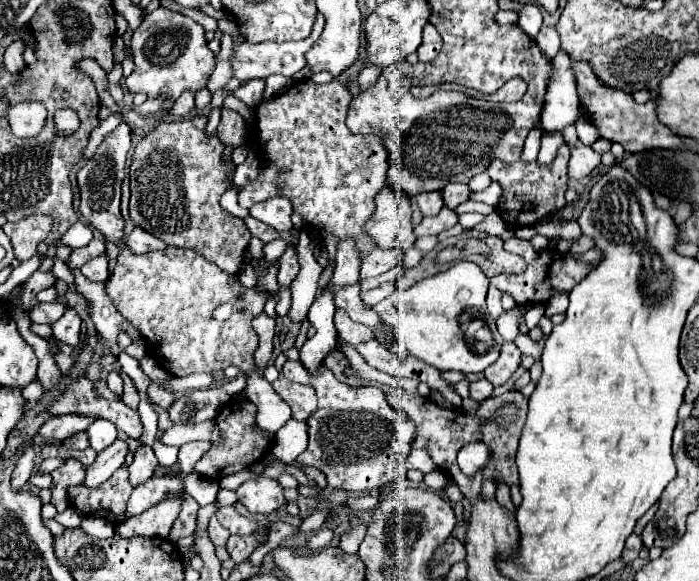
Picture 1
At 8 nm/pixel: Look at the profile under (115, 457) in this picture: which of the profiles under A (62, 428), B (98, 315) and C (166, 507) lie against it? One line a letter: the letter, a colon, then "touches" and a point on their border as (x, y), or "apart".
A: apart
B: apart
C: apart

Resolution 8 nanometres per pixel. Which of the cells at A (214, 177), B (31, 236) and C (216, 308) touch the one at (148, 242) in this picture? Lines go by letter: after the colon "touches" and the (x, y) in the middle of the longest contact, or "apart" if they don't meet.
A: touches (152, 234)
B: apart
C: touches (143, 253)

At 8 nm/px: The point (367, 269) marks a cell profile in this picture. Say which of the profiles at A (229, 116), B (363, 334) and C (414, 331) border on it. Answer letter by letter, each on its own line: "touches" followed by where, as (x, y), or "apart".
A: apart
B: apart
C: apart

